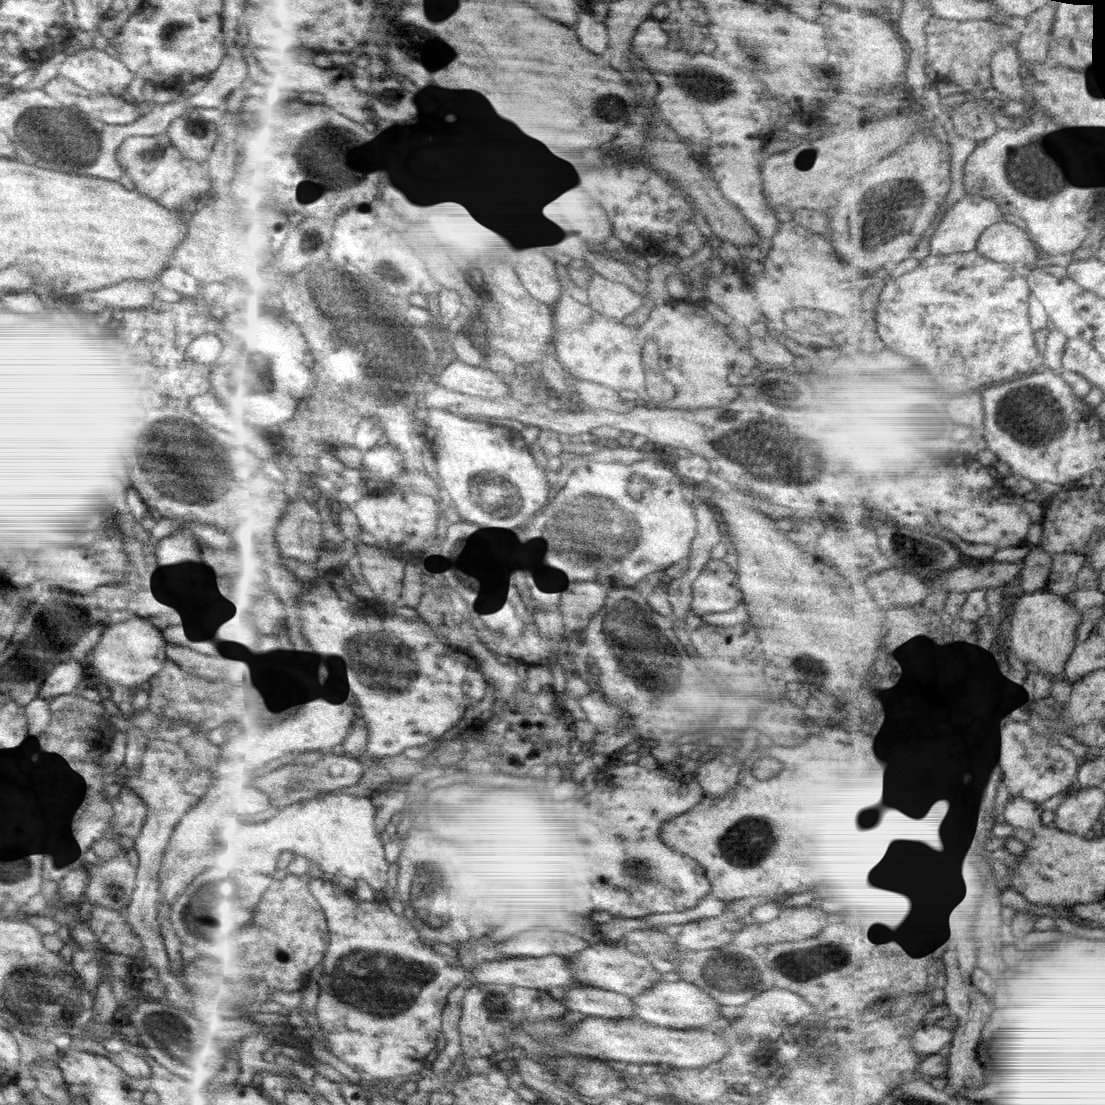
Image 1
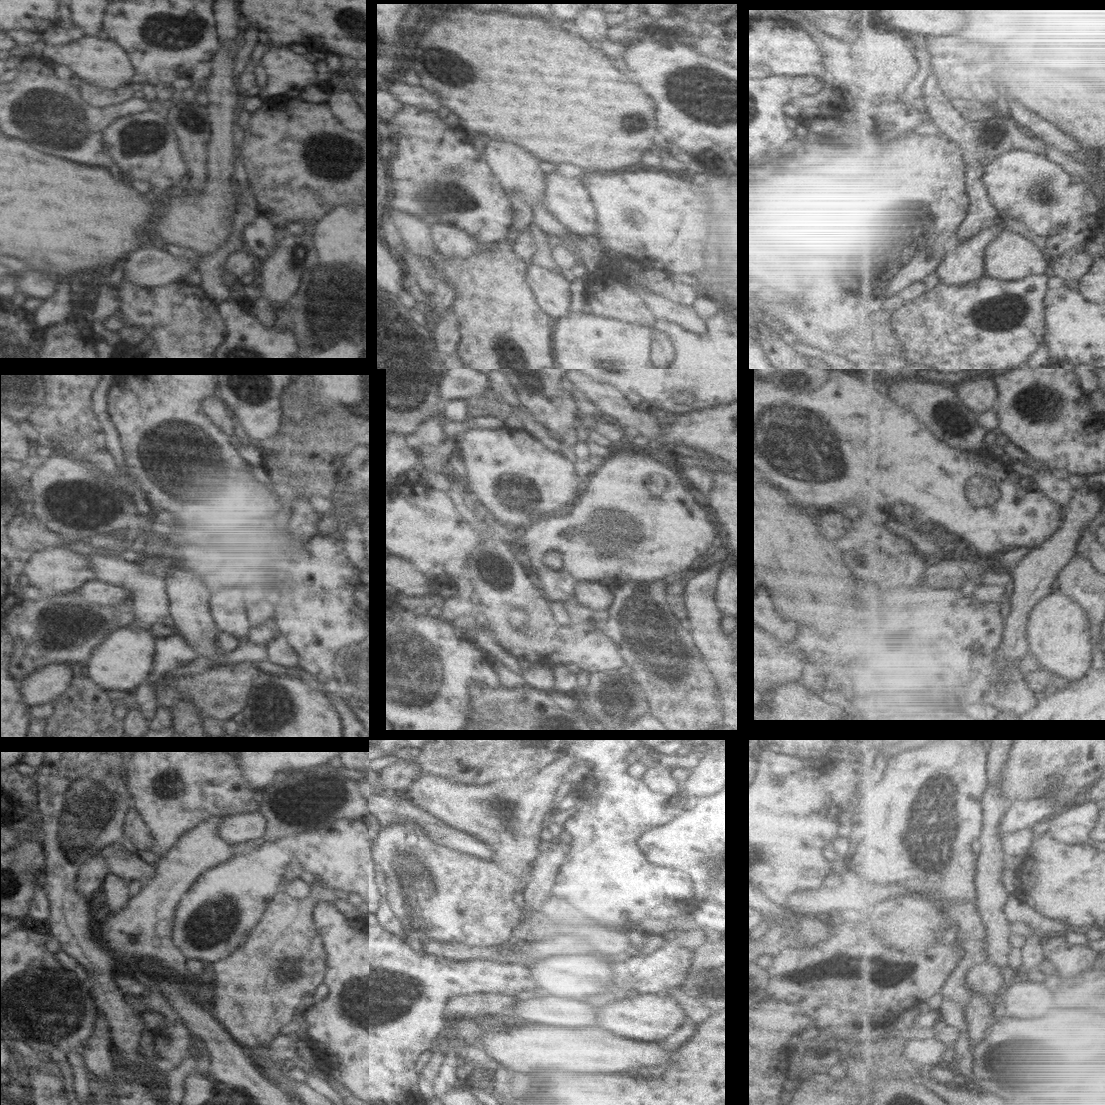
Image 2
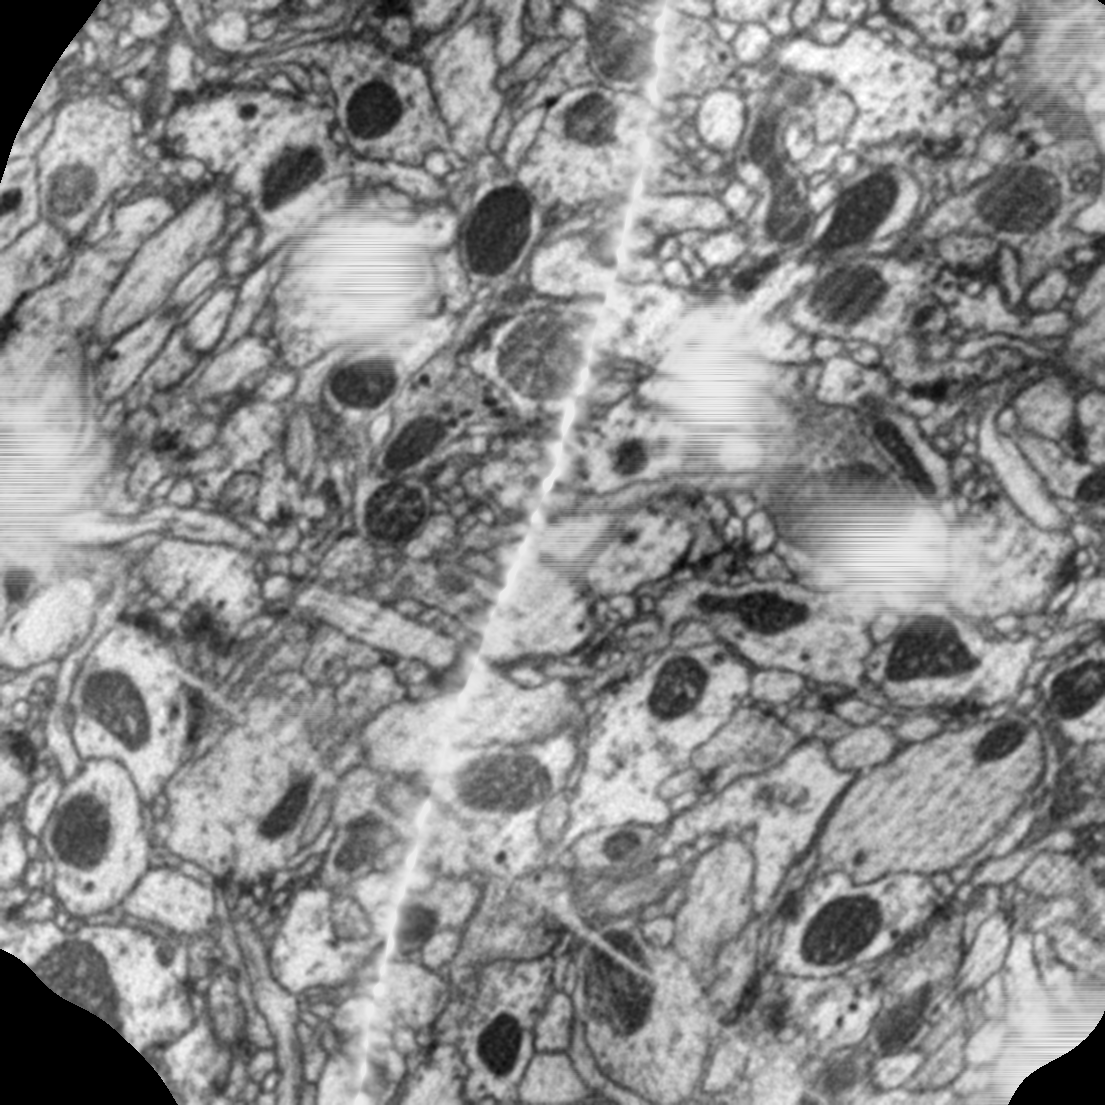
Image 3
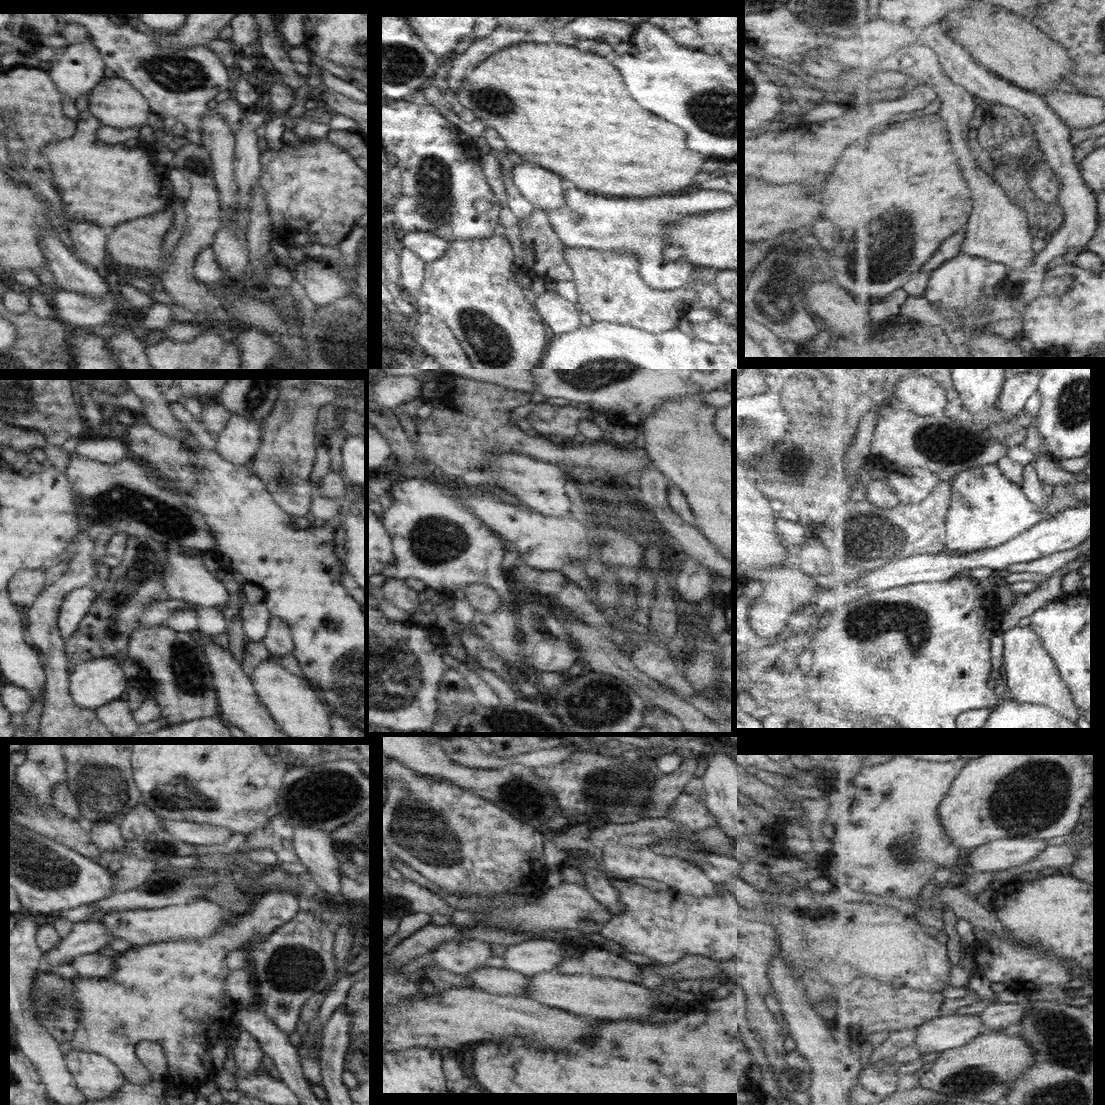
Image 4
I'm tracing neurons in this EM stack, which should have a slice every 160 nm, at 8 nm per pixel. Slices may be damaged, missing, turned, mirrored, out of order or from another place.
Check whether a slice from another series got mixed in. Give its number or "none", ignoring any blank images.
none

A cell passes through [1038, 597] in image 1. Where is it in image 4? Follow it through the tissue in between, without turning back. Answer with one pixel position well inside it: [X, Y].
[1033, 676]

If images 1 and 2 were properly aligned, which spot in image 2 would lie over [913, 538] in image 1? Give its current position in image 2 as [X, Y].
[928, 529]

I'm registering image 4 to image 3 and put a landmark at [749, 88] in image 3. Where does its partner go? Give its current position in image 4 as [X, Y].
[66, 669]

